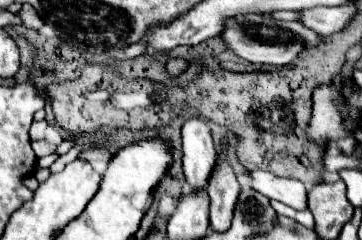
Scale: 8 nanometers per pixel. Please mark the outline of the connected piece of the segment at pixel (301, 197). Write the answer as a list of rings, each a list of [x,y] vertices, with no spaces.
[[[249,170],[247,176],[249,176],[253,190],[257,190],[259,194],[263,194],[271,200],[279,200],[297,210],[307,208],[307,194],[305,194],[303,182],[279,178],[265,170]]]

